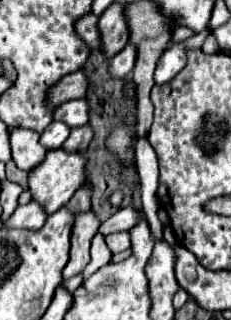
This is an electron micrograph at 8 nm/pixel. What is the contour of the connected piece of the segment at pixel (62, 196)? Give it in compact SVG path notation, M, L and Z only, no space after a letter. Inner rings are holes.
M61 149L47 151L45 159L29 171L29 191L33 201L47 213L63 207L85 183L87 161L79 153Z

